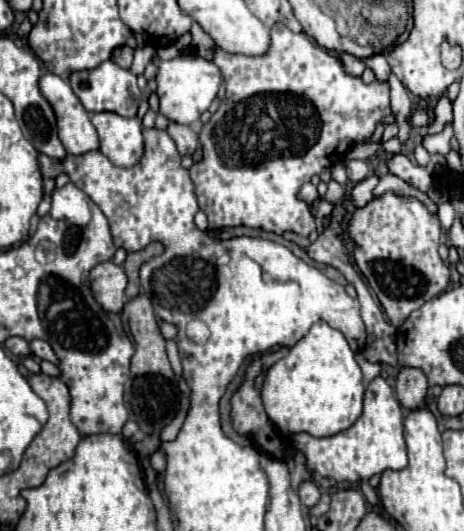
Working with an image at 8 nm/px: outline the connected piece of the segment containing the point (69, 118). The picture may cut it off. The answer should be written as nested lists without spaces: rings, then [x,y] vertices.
[[[44,73],[40,91],[50,101],[58,119],[58,137],[70,155],[84,155],[100,149],[98,133],[90,121],[88,111],[74,95],[70,85],[54,73]]]

